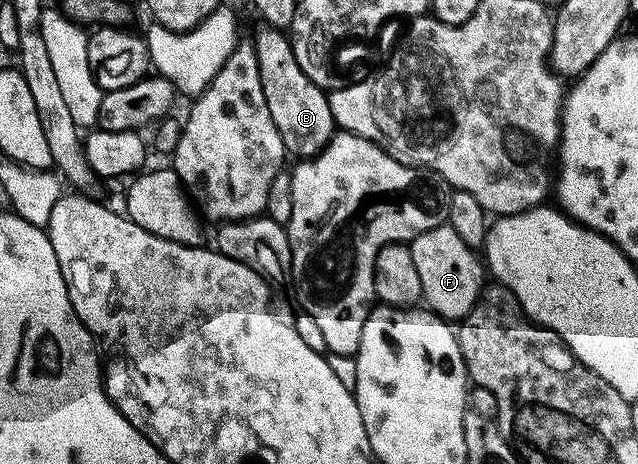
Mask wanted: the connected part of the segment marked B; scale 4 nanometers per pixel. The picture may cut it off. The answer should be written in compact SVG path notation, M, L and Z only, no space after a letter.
M268 24L259 25L251 35L255 56L259 60L259 81L263 84L263 96L267 100L267 109L286 151L290 155L298 154L298 159L316 158L319 151L333 139L335 123L331 116L329 95L299 68L295 52L289 43L289 35L284 29Z

